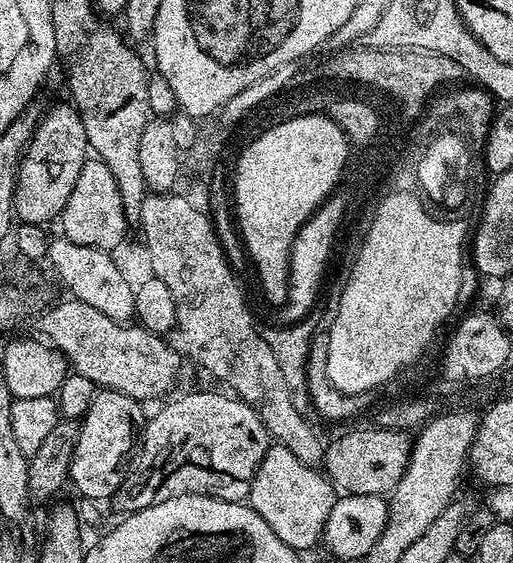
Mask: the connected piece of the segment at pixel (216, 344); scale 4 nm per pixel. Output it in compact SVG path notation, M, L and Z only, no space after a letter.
M158 192L146 195L141 203L140 231L145 231L145 252L149 255L149 269L171 290L171 298L175 298L177 307L176 331L181 332L181 340L189 351L189 356L205 372L210 372L221 384L226 384L228 391L238 400L245 401L256 408L261 416L263 426L276 443L281 444L299 462L316 465L324 461L326 441L304 420L302 409L293 405L293 398L285 387L283 370L279 370L279 362L275 362L275 354L271 354L271 346L267 346L264 335L253 325L253 316L249 313L249 304L245 301L245 292L237 281L238 273L230 268L225 259L224 250L217 240L212 219L201 213L185 196L177 196L173 192Z

